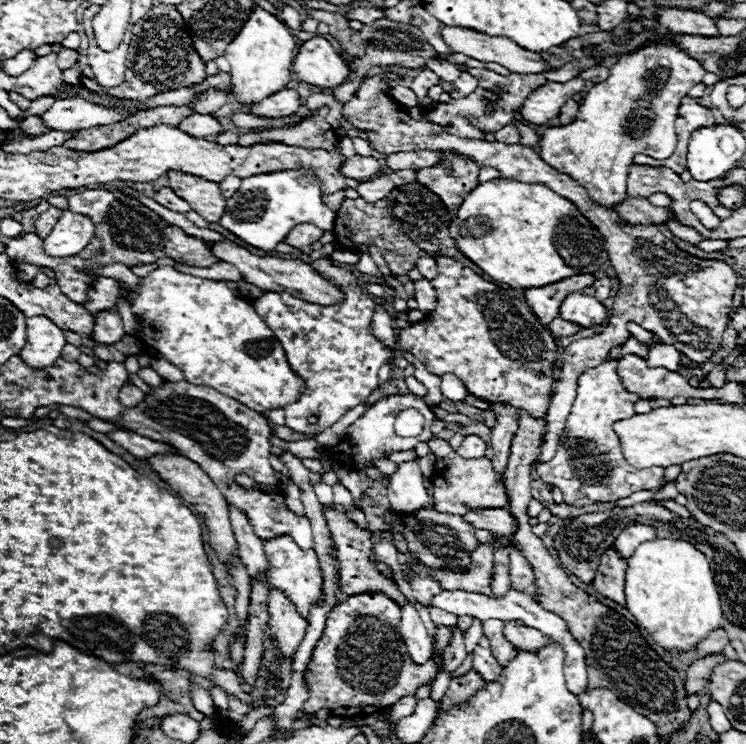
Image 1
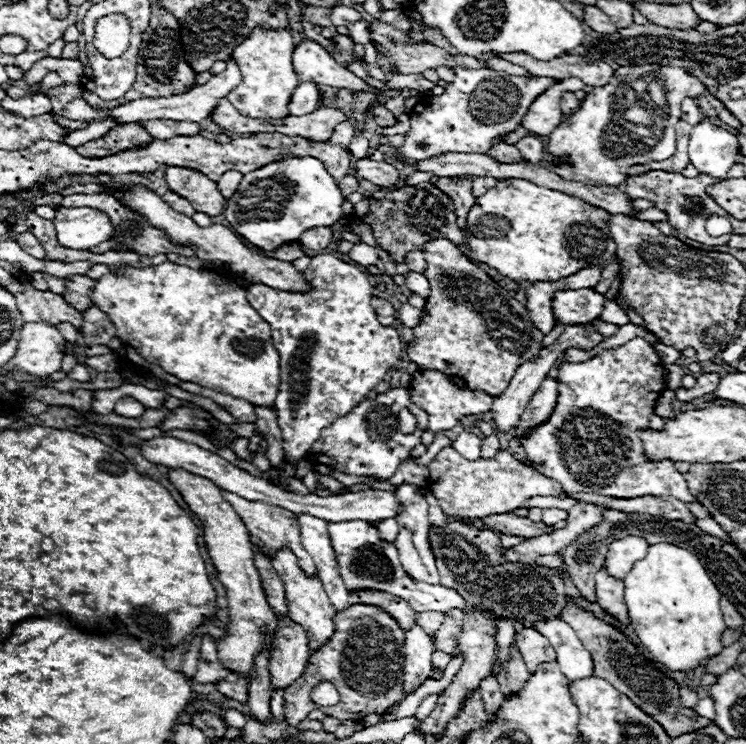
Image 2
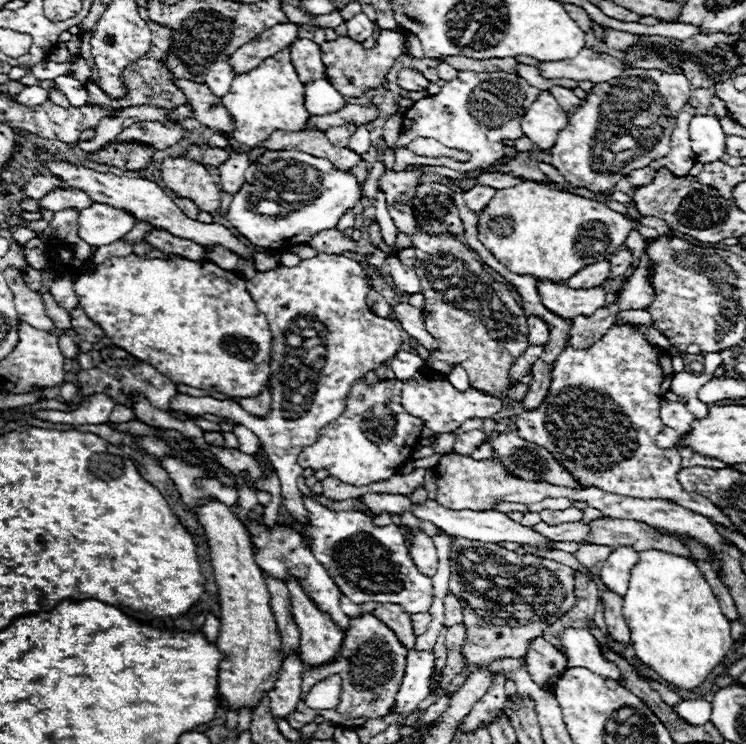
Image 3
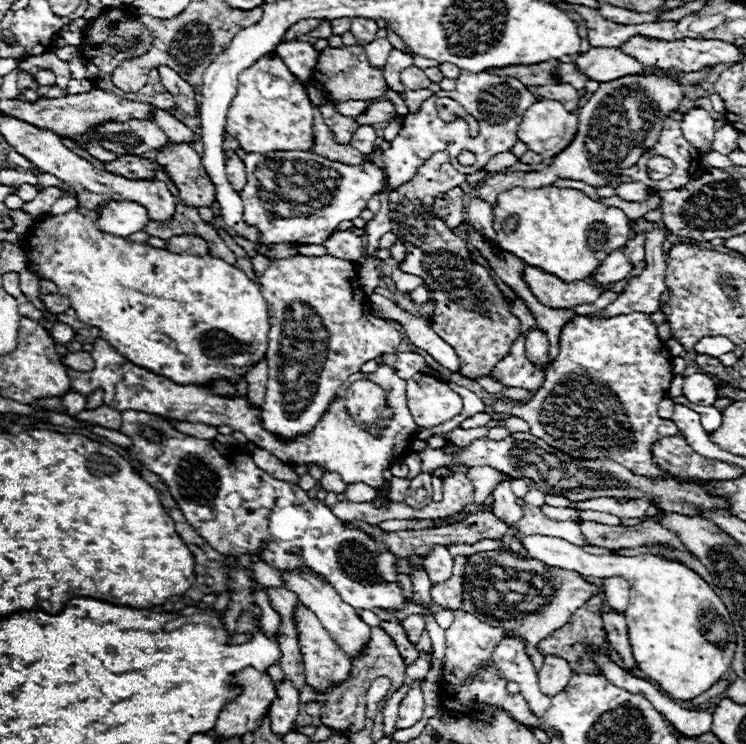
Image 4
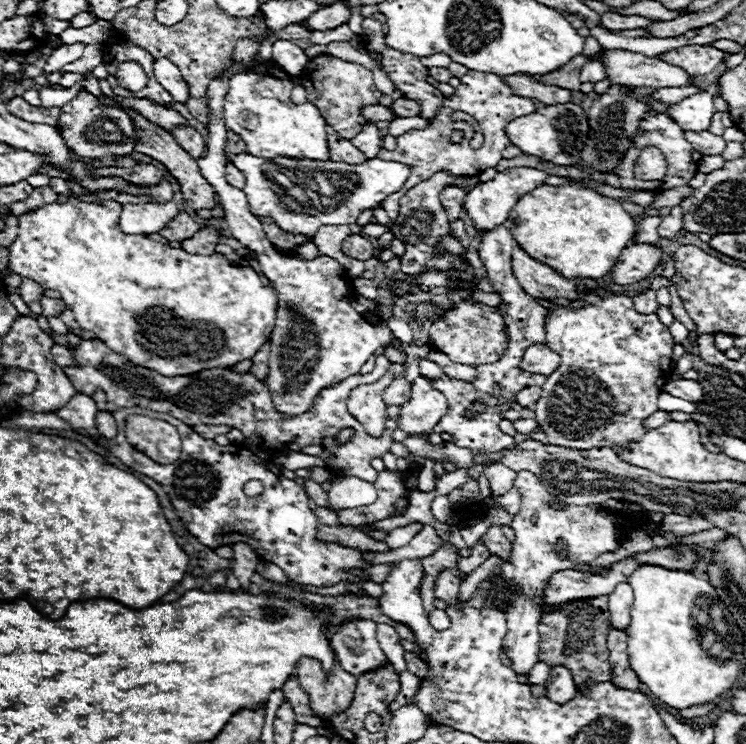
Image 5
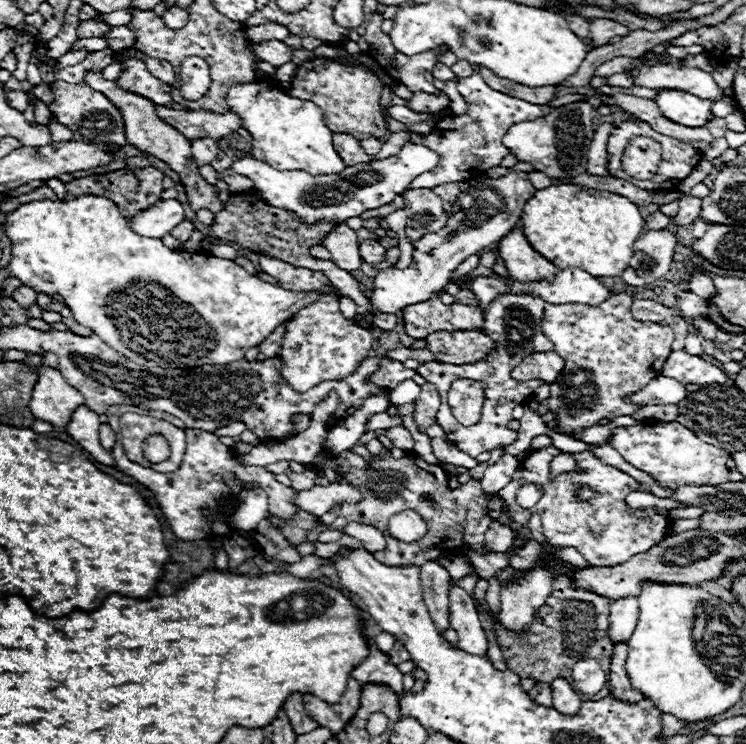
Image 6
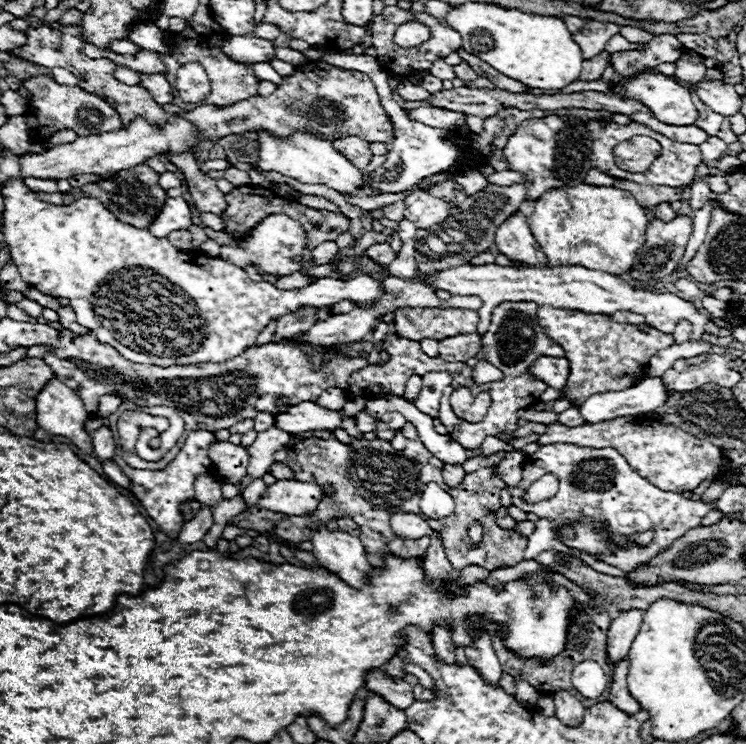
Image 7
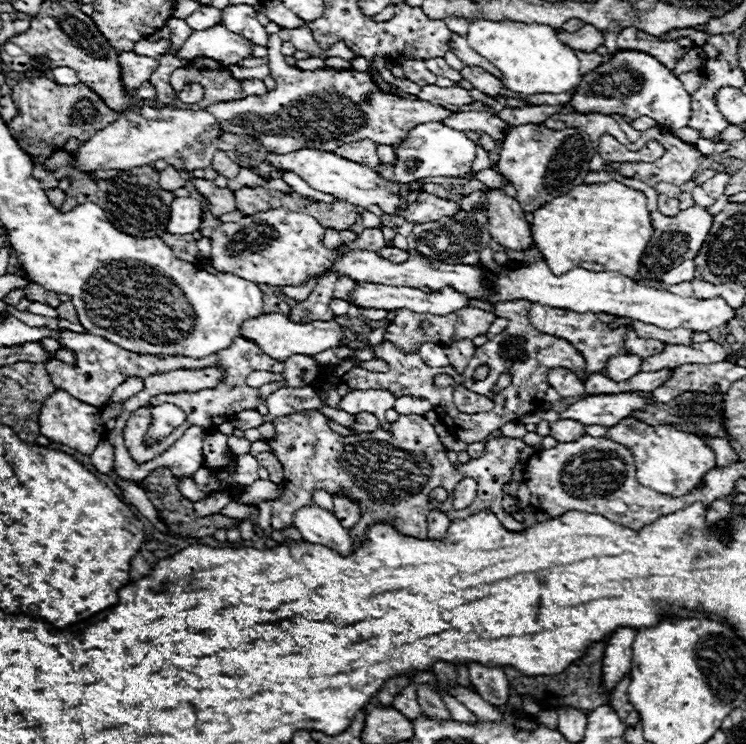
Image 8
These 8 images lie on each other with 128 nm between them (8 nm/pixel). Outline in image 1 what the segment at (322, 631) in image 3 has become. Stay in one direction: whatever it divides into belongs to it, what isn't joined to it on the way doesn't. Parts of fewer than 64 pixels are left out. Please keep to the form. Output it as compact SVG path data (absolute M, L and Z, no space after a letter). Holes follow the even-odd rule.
M276 536L272 540L264 540L264 552L268 556L268 582L276 588L280 588L300 610L304 618L308 618L310 604L320 600L320 588L322 588L322 576L316 552L312 548L302 550L296 546L292 536Z

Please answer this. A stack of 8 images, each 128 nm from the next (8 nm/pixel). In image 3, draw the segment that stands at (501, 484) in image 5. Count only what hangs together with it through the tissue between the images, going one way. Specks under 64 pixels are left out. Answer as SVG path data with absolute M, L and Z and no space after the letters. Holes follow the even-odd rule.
M546 498L540 502L530 504L528 506L529 512L540 512L544 509L566 509L567 507L572 507L573 504L570 500L566 498Z

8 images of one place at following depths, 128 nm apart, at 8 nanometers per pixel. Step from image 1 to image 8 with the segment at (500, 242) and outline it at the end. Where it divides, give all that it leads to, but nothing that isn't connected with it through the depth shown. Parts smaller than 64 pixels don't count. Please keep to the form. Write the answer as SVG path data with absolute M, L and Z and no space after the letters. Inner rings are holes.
M614 180L606 184L580 184L568 194L542 204L534 212L530 230L536 248L556 274L586 268L592 272L618 272L628 278L638 272L640 256L652 236L644 194Z

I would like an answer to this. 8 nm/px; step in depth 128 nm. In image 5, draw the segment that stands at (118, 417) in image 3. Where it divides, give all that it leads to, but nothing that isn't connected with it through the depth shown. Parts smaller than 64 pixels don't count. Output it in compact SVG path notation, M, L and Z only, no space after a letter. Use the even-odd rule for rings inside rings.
M98 410L98 414L96 414L96 428L98 428L98 432L102 434L102 438L112 440L112 438L116 436L116 432L118 432L116 420L114 420L112 412L108 412L108 410Z

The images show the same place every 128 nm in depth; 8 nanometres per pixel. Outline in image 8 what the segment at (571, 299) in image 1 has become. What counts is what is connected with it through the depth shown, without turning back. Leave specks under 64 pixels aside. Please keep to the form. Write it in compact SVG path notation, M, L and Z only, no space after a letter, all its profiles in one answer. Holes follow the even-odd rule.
M502 190L486 194L486 208L492 238L506 250L530 250L532 236L518 200L506 196Z

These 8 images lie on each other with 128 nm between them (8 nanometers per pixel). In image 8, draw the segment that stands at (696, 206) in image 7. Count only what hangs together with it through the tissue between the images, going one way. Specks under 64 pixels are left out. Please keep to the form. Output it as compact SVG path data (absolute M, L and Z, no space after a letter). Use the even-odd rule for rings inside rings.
M716 174L714 178L710 178L708 182L704 182L700 188L708 194L708 196L712 196L712 198L720 198L722 194L724 194L724 186L726 186L726 182L728 182L728 178L730 178L730 174Z

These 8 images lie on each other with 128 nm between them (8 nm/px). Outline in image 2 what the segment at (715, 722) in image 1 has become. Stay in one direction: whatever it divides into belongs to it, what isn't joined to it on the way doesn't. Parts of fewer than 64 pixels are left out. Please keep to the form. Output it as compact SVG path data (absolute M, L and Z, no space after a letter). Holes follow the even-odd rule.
M702 698L702 700L698 702L698 706L694 706L694 710L696 710L700 716L708 718L708 720L714 720L714 716L716 716L716 706L714 706L714 700L712 700L712 698Z

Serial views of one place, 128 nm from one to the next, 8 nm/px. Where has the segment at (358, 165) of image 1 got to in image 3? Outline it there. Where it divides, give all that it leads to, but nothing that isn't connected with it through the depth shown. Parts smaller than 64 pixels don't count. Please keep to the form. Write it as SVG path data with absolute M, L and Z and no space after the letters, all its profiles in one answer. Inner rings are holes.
M386 170L380 176L378 186L386 194L388 212L392 216L396 228L412 236L412 244L418 250L416 252L418 254L418 264L420 262L424 264L424 266L414 266L414 270L416 270L416 274L420 276L420 282L422 282L422 294L426 298L426 304L424 304L424 314L426 314L424 316L424 326L426 326L426 332L438 342L438 348L430 350L430 356L428 356L428 360L424 364L428 368L436 370L436 372L442 372L442 374L448 374L458 364L458 366L462 366L468 372L472 388L482 390L482 392L490 392L494 396L504 394L510 388L508 374L510 374L510 368L512 368L514 360L520 358L526 352L526 348L530 346L528 344L528 328L526 328L524 310L512 298L510 290L506 286L502 286L500 282L496 282L484 270L484 264L480 264L474 258L474 252L466 244L458 242L454 236L450 236L446 232L444 234L426 234L426 232L416 230L416 222L414 222L412 214L406 214L402 208L410 208L412 210L412 200L416 196L418 178L422 174L424 172L394 172L394 170Z

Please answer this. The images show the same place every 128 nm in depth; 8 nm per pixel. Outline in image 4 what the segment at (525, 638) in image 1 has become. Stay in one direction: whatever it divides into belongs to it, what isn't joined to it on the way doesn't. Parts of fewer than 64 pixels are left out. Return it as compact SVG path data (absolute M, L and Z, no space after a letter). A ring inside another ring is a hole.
M544 656L544 664L538 672L538 684L540 684L540 690L546 694L546 696L554 696L558 694L560 690L566 688L568 680L570 680L570 666L566 664L566 660L560 660L556 656Z

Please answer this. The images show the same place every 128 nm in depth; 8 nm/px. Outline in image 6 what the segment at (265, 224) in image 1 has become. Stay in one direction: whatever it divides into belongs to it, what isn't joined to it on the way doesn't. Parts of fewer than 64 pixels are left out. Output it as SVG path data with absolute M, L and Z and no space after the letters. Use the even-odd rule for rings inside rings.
M406 144L398 156L386 160L372 160L356 166L346 166L344 172L336 176L312 176L308 172L288 172L276 170L270 164L264 164L254 158L240 158L230 168L248 176L254 184L254 190L260 192L260 198L274 208L288 208L304 224L314 224L320 220L332 220L332 224L342 224L348 218L360 216L366 210L384 206L400 196L408 184L432 170L438 164L438 154L422 144Z

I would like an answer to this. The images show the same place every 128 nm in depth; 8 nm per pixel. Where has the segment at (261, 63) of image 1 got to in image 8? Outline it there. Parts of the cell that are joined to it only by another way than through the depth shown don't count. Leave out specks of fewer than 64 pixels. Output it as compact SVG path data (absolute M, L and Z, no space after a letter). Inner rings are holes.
M304 148L304 150L296 150L296 152L290 152L290 154L274 154L270 152L266 156L266 162L268 166L272 166L274 170L280 170L280 172L294 172L296 176L300 176L310 188L318 190L318 192L324 192L324 194L330 194L334 198L340 198L340 200L346 200L350 204L356 204L356 206L364 206L368 208L370 204L378 204L384 212L388 214L396 214L400 204L402 204L402 194L400 194L400 188L396 182L388 182L384 178L378 178L374 170L362 166L362 164L356 164L356 162L350 162L346 158L340 158L336 156L334 152L326 152L326 150L312 150L312 148Z

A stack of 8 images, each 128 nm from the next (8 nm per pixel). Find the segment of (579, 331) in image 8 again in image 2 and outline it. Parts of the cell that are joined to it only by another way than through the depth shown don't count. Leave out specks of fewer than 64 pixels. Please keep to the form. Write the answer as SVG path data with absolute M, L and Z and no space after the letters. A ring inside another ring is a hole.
M632 338L624 346L604 350L588 362L562 362L558 372L558 404L550 420L538 426L526 440L524 452L532 464L540 464L536 468L544 476L562 484L564 492L600 492L602 496L614 498L638 498L638 496L676 496L678 500L690 502L696 500L682 478L680 472L674 470L674 462L650 462L644 458L642 440L638 438L638 428L648 426L648 418L654 410L656 398L664 392L664 366L656 356L654 348L644 338ZM418 370L412 376L412 384L410 384L410 394L412 394L412 402L418 404L422 410L428 412L430 416L430 430L432 432L442 432L442 430L450 430L458 424L458 420L462 416L472 416L472 414L484 414L490 410L492 406L492 398L486 392L478 392L478 390L458 390L450 384L448 376L436 370Z

